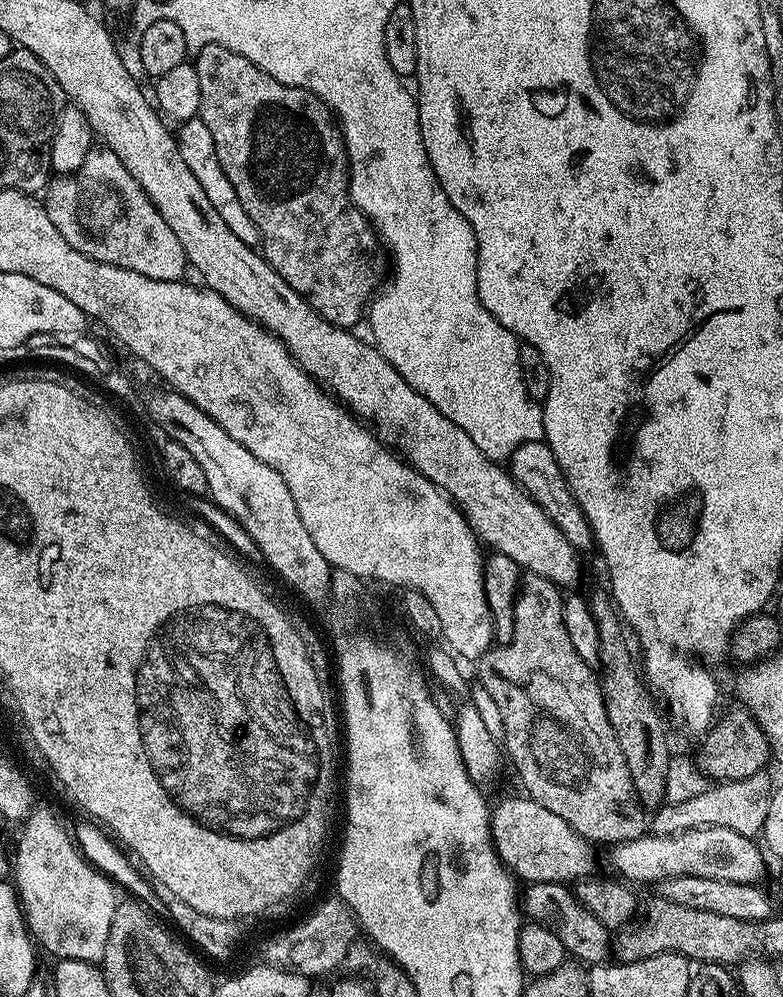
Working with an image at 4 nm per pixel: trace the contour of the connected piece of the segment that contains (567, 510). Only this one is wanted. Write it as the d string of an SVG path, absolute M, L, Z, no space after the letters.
M543 439L526 442L522 446L518 446L518 450L512 452L511 464L512 479L528 493L534 503L542 506L544 513L562 530L562 534L566 538L566 542L570 542L570 546L574 546L576 551L581 554L587 553L587 548L591 549L594 544L592 528L586 522L586 514L582 514L570 486L554 458L554 450L550 450L550 446Z

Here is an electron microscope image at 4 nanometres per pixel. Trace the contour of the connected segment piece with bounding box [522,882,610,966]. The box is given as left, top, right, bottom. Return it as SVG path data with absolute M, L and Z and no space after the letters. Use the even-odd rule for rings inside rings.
M542 882L541 884L528 884L522 892L522 912L528 915L529 921L537 924L543 924L558 934L558 938L562 942L565 953L569 957L575 958L577 961L583 962L585 965L603 964L610 956L610 929L602 922L598 922L598 918L594 918L594 914L590 914L590 910L586 910L580 905L576 898L576 893L567 883L564 882Z

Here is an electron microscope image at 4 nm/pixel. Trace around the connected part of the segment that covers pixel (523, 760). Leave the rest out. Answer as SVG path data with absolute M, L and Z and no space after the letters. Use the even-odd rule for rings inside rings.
M525 575L512 606L512 641L507 646L489 648L475 665L475 668L477 667L476 676L480 679L485 694L496 703L496 712L500 715L501 726L504 727L502 740L506 745L507 759L508 756L512 759L512 764L516 767L516 772L520 775L525 790L528 791L525 793L531 800L538 802L538 806L544 806L546 810L558 814L558 818L562 818L579 836L585 836L590 842L595 842L597 845L599 845L598 843L610 844L610 846L622 845L629 840L638 839L645 835L646 816L644 820L644 815L646 815L646 812L641 807L640 801L636 799L634 783L631 781L630 770L627 769L626 758L622 754L618 738L615 737L614 730L611 728L610 720L607 717L601 677L595 671L592 673L593 665L589 661L578 658L578 650L574 650L574 645L570 643L570 634L566 634L566 622L562 622L563 605L564 596L554 582L550 582L541 576Z

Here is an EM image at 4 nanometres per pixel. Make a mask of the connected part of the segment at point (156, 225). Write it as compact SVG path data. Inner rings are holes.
M93 147L78 171L57 175L43 189L42 203L46 214L50 214L50 222L58 226L61 241L74 246L89 260L146 274L146 278L155 280L179 280L185 275L184 268L186 272L189 267L174 230L166 226L146 190L109 148Z

